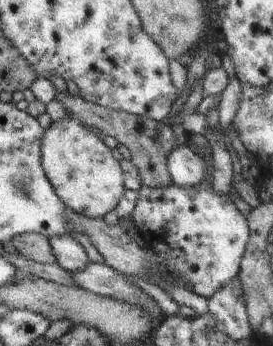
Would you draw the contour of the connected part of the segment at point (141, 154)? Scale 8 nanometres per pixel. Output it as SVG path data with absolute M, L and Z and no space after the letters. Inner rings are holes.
M62 91L62 93L58 92L56 99L66 107L70 116L78 120L79 123L82 123L84 126L88 125L88 127L96 127L105 134L114 137L118 143L126 146L131 154L130 161L135 165L138 171L142 183L141 187L168 187L168 185L172 185L171 176L167 171L167 162L170 153L175 149L176 137L174 137L174 131L172 131L171 125L165 125L163 122L158 122L148 118L139 118L136 117L136 115L130 115L125 112L106 109L94 103L84 101L79 94L70 95L68 91Z

